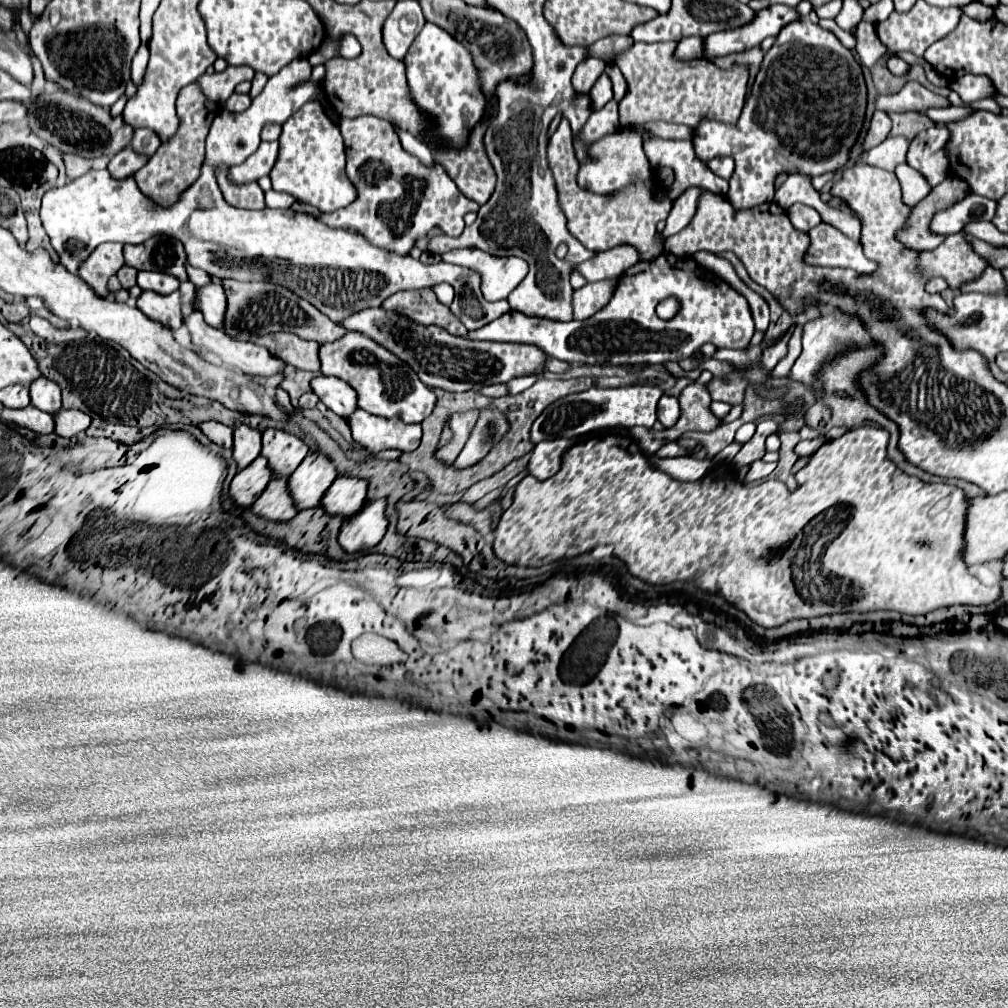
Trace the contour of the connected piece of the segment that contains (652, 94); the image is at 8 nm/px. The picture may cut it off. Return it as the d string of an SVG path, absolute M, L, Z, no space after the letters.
M634 43L625 53L617 57L615 64L618 66L628 83L626 97L619 102L619 121L621 127L631 127L650 123L650 121L668 121L668 123L680 123L688 127L696 127L698 119L718 119L724 123L734 123L742 111L746 89L748 89L748 65L734 65L732 69L724 71L718 69L708 59L692 59L682 61L674 55L678 43Z

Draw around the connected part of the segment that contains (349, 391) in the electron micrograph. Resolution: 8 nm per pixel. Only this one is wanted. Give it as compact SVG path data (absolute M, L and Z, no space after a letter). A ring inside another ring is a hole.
M318 375L310 381L310 387L320 397L320 401L340 417L348 417L358 407L354 389L338 377Z

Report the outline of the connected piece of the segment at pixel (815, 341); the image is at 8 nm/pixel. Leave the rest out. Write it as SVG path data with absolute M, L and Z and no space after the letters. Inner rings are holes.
M832 311L832 313L826 315L826 317L820 317L820 319L816 319L816 321L808 321L808 323L804 325L802 353L800 353L800 357L796 359L796 363L794 363L792 371L790 371L790 379L792 379L792 381L798 381L798 383L810 385L812 391L814 391L814 395L820 397L820 395L824 395L824 391L822 391L822 385L814 379L816 373L818 373L818 369L820 369L826 361L834 359L836 355L840 355L840 353L844 353L844 351L848 351L848 349L860 347L860 345L876 347L874 341L870 341L870 335L866 333L864 325L862 325L856 317L850 317L850 315L840 313L840 311Z

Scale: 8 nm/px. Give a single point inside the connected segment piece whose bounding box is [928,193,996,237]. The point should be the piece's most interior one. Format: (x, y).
(972, 208)

